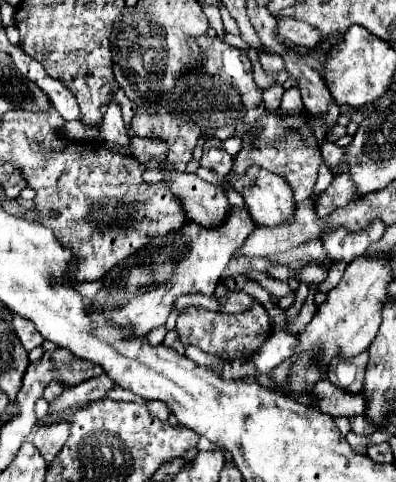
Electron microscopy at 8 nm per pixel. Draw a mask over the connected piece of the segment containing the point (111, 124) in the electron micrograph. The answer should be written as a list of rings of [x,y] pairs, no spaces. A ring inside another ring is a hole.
[[[114,101],[108,105],[108,111],[104,113],[98,141],[102,141],[102,143],[112,143],[112,145],[120,145],[120,147],[128,147],[128,145],[130,145],[130,137],[128,137],[128,133],[126,133],[124,121],[122,121],[120,105],[114,103]]]

